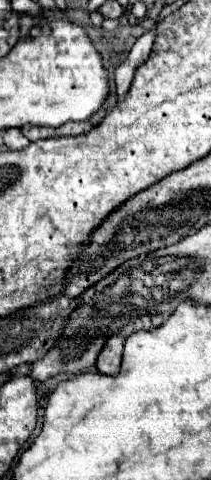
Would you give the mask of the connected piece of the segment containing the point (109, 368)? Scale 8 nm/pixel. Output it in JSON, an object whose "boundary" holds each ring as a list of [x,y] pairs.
{"boundary":[[[112,335],[98,355],[98,361],[96,361],[98,371],[104,375],[118,375],[122,365],[122,349],[124,349],[124,337]]]}

